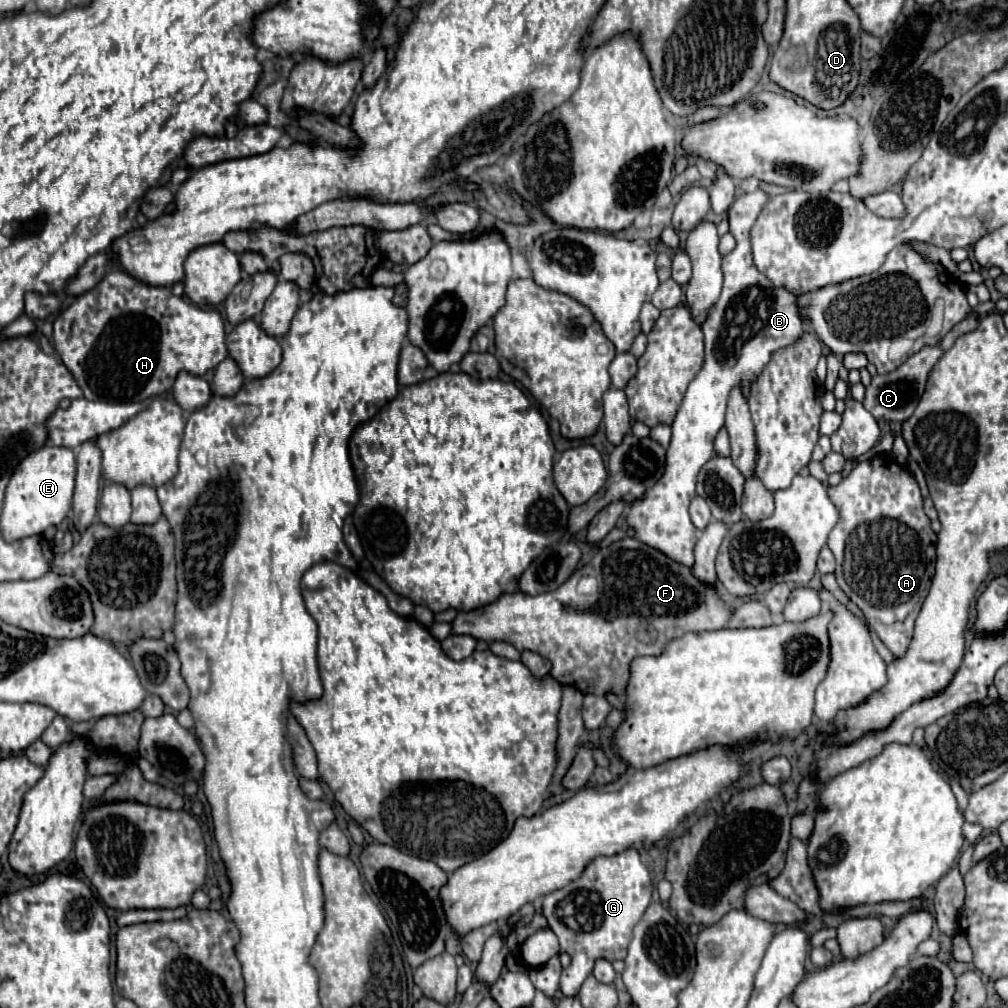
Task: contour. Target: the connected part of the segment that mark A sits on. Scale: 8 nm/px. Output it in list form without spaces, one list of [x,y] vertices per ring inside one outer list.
[[[875,456],[859,462],[841,484],[829,488],[829,498],[839,506],[841,520],[829,532],[829,548],[837,560],[837,584],[865,612],[869,624],[881,642],[899,658],[905,656],[915,632],[915,618],[921,612],[923,600],[935,576],[935,544],[937,534],[931,530],[931,520],[923,512],[923,498],[917,480],[891,458]]]

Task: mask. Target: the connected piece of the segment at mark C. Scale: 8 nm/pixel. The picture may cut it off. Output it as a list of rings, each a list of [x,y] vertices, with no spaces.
[[[925,346],[921,352],[909,356],[899,368],[895,368],[889,374],[877,374],[871,378],[871,384],[865,392],[865,400],[863,406],[875,416],[875,420],[883,420],[883,422],[903,422],[909,420],[915,406],[919,404],[923,392],[925,392],[925,382],[927,376],[933,368],[933,364],[939,360],[941,356],[941,348],[939,346]]]

